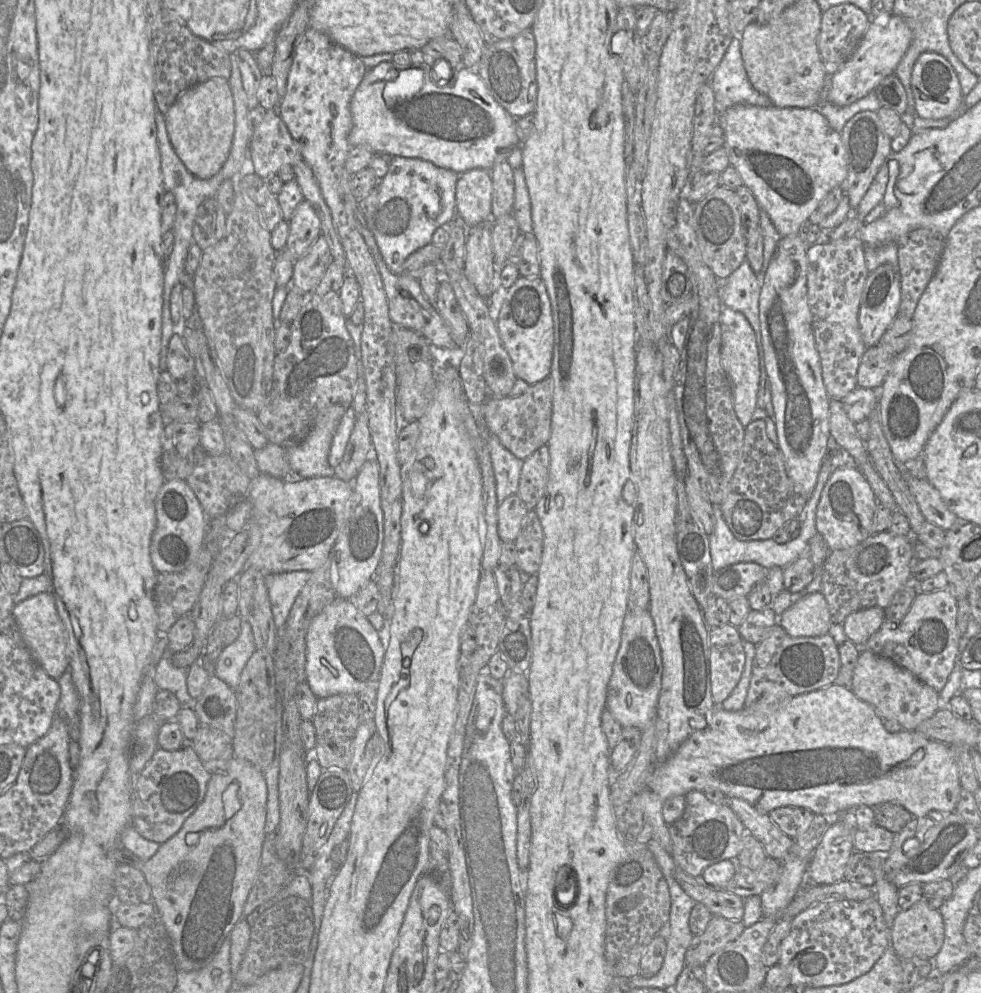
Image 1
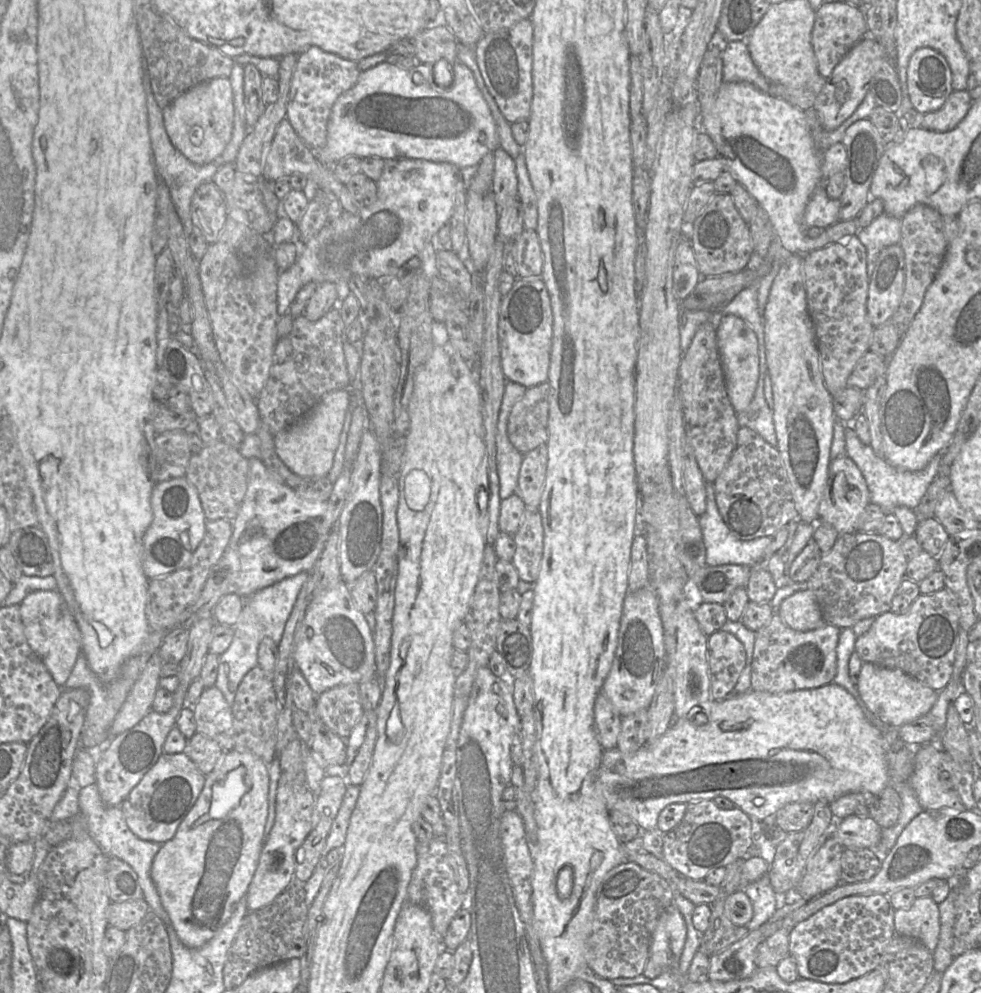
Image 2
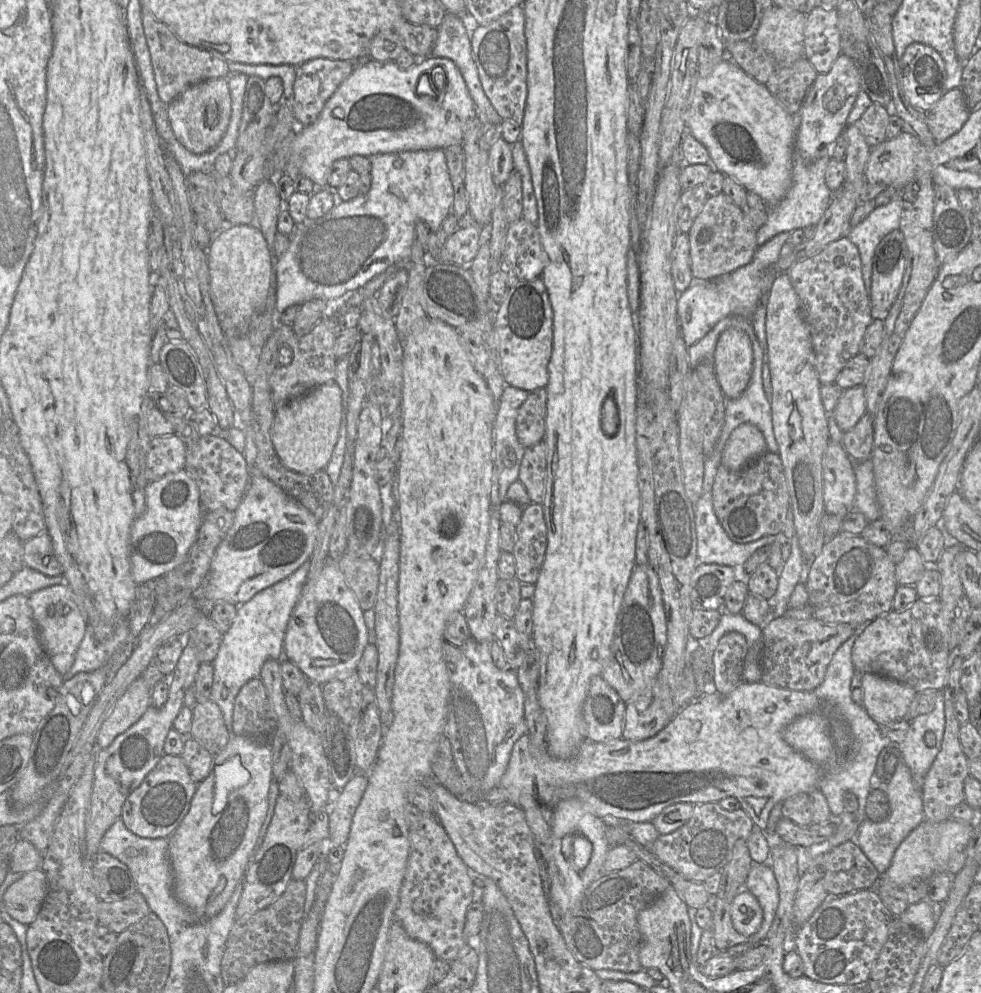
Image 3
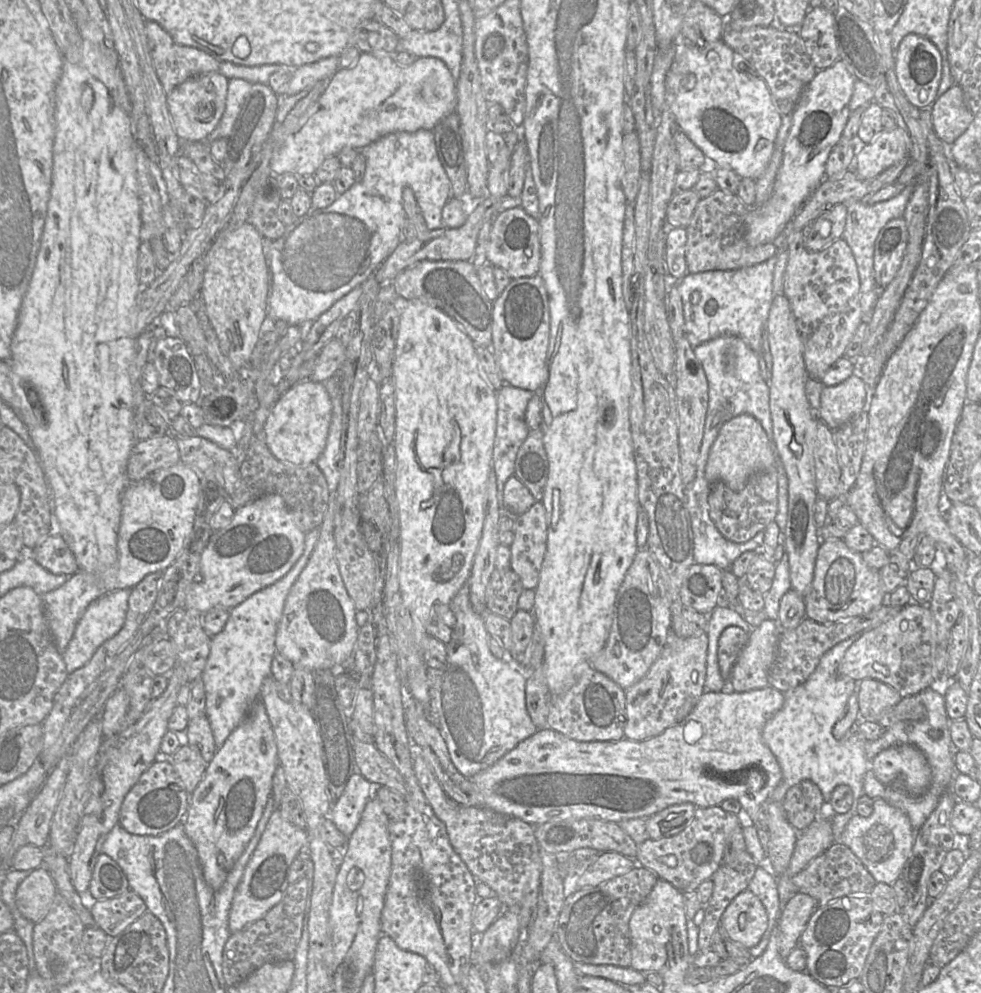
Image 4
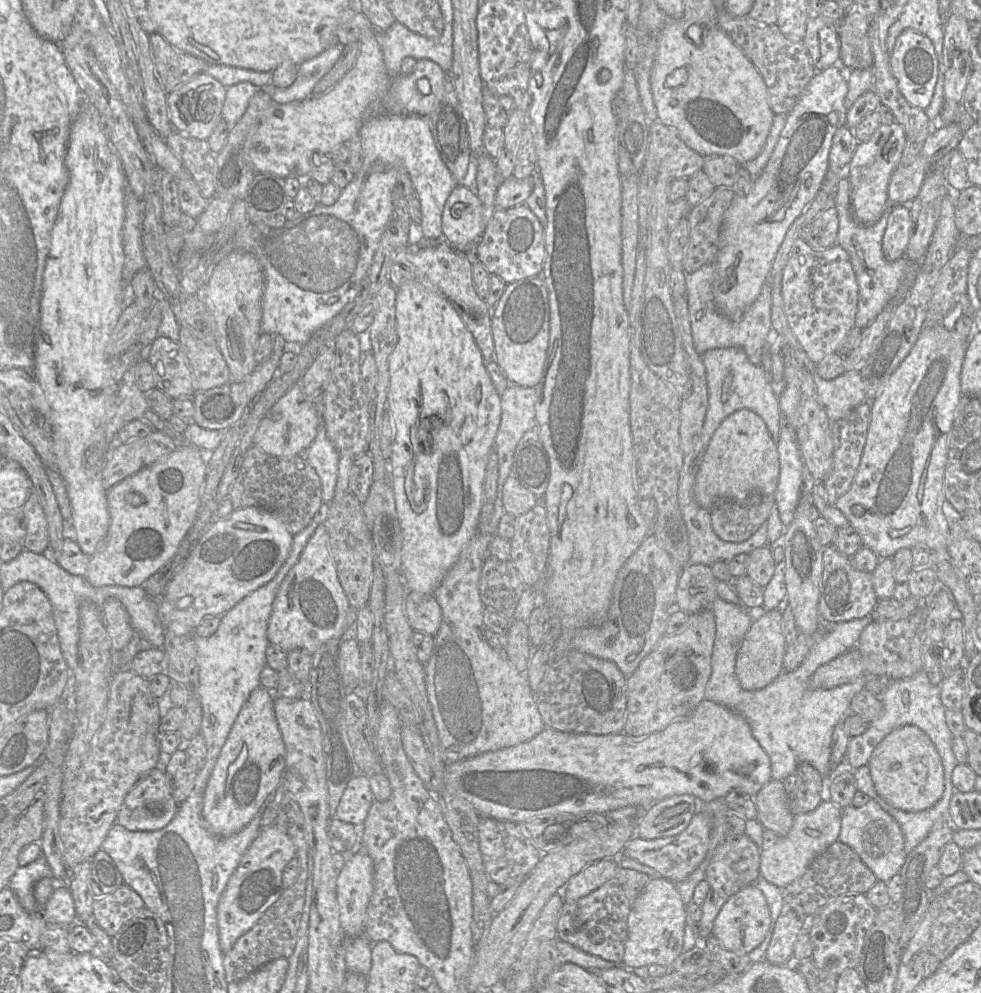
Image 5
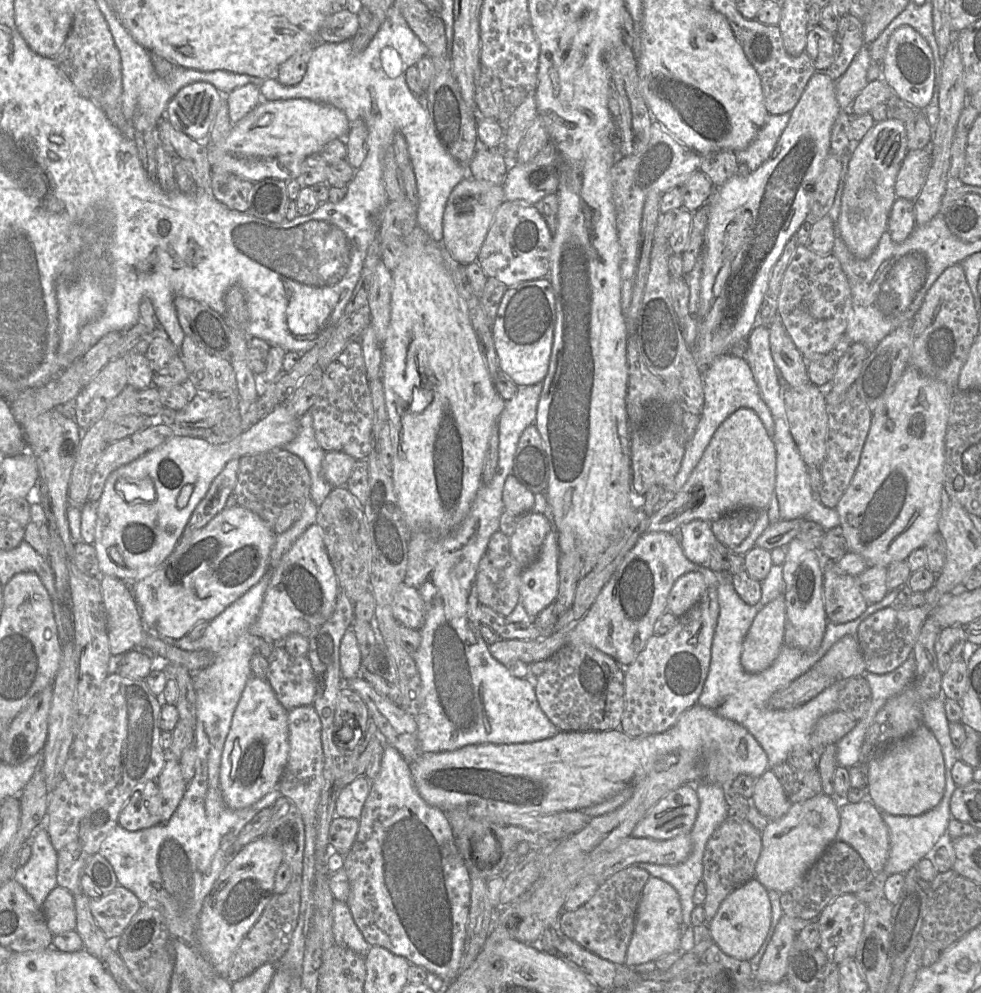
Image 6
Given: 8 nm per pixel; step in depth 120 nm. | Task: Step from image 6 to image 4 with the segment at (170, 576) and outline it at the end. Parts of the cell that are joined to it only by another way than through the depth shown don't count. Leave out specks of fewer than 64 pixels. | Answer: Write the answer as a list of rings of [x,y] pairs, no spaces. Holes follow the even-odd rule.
[[[278,494],[265,495],[243,507],[235,509],[232,521],[211,535],[205,547],[199,573],[186,594],[184,607],[206,613],[214,608],[233,608],[253,593],[282,578],[304,552],[305,535],[297,526],[284,499]]]

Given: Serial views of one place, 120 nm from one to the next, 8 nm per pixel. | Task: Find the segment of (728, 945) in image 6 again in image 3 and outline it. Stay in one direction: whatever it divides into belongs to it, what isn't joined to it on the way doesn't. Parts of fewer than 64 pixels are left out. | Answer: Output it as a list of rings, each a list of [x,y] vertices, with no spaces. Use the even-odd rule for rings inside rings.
[[[741,889],[733,899],[731,920],[737,932],[753,935],[763,921],[763,910],[757,898],[747,889]]]

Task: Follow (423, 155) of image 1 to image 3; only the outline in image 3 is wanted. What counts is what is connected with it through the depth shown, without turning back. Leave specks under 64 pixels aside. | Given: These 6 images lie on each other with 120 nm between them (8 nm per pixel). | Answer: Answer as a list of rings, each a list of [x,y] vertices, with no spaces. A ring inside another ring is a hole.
[[[428,56],[418,58],[409,68],[399,68],[394,61],[370,59],[355,66],[327,100],[314,123],[298,128],[283,174],[309,178],[314,183],[314,192],[330,189],[328,177],[336,160],[354,155],[373,157],[378,154],[462,145],[464,128],[476,114],[467,85],[452,60]],[[443,73],[446,85],[443,91],[439,91],[433,78],[441,78]],[[422,75],[431,76],[435,96],[417,94],[417,84]]]

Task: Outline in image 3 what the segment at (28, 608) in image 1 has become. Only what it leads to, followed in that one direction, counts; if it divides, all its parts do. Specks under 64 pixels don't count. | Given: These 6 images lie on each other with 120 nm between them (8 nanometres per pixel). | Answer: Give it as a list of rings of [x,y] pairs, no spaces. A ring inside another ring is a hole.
[[[68,584],[49,586],[27,597],[41,645],[55,669],[64,676],[71,668],[76,651],[85,634],[85,611],[77,605],[76,596]]]

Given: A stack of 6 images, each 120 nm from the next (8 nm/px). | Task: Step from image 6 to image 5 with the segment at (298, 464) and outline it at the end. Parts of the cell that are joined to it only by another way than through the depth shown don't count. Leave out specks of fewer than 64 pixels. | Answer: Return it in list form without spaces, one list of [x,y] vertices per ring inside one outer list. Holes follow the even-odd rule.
[[[254,445],[247,453],[228,497],[234,510],[255,506],[271,511],[292,535],[305,529],[324,503],[320,478],[303,455],[275,457]]]

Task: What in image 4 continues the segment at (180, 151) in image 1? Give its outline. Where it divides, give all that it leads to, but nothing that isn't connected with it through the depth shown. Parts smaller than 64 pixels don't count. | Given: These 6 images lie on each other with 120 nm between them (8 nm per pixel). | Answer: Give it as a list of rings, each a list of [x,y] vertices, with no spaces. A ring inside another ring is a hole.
[[[219,72],[192,77],[167,95],[169,113],[182,142],[205,141],[219,124],[226,107],[228,82]]]

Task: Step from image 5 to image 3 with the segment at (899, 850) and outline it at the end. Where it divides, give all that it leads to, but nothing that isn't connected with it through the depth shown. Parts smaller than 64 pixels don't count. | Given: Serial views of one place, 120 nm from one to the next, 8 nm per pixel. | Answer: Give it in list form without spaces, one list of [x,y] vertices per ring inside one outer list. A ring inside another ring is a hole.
[[[902,760],[898,762],[894,773],[884,784],[884,791],[890,806],[888,818],[882,822],[873,822],[866,818],[859,825],[855,837],[851,839],[860,847],[880,875],[889,868],[893,855],[901,842],[924,820],[921,787],[917,785],[909,768]]]

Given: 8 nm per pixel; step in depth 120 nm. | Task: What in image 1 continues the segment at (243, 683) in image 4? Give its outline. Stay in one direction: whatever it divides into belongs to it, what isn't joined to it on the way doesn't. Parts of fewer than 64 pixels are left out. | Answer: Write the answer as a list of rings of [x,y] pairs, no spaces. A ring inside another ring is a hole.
[[[310,571],[265,574],[265,584],[277,629],[277,636],[278,630],[285,627],[290,610],[310,576]],[[242,619],[240,635],[232,644],[223,648],[215,662],[213,675],[235,690],[240,675],[255,650],[251,626]]]

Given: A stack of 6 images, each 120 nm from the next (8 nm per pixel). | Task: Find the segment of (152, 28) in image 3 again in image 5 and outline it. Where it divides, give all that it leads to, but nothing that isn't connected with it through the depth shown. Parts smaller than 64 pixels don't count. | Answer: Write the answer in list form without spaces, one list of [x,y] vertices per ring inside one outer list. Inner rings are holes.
[[[159,33],[149,35],[156,72],[167,94],[214,65],[174,47]]]

